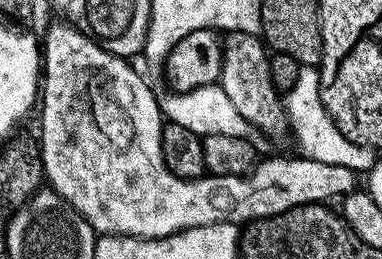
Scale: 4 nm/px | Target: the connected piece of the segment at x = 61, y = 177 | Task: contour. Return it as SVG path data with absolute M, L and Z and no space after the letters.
M60 21L50 22L49 30L43 35L43 78L39 84L39 111L41 107L41 135L39 134L39 142L41 145L41 165L43 168L44 178L47 180L48 186L54 191L58 191L73 208L82 215L93 227L94 232L98 236L102 235L133 235L137 239L162 239L168 235L174 235L180 231L187 229L195 229L203 225L213 225L215 223L235 223L244 225L253 223L256 219L266 219L267 217L275 217L279 213L287 213L287 209L295 209L302 207L308 203L325 203L333 201L338 197L344 197L351 191L358 190L358 176L349 168L341 165L329 165L326 162L311 160L304 157L297 159L265 159L254 166L252 171L246 175L210 175L208 173L199 179L181 179L175 173L171 173L171 169L165 167L165 158L163 157L163 149L161 148L161 129L163 126L163 116L157 99L154 95L154 88L145 84L145 79L132 67L128 58L120 55L112 55L107 49L103 49L93 39L87 38L82 31L78 31L76 27L68 22Z

